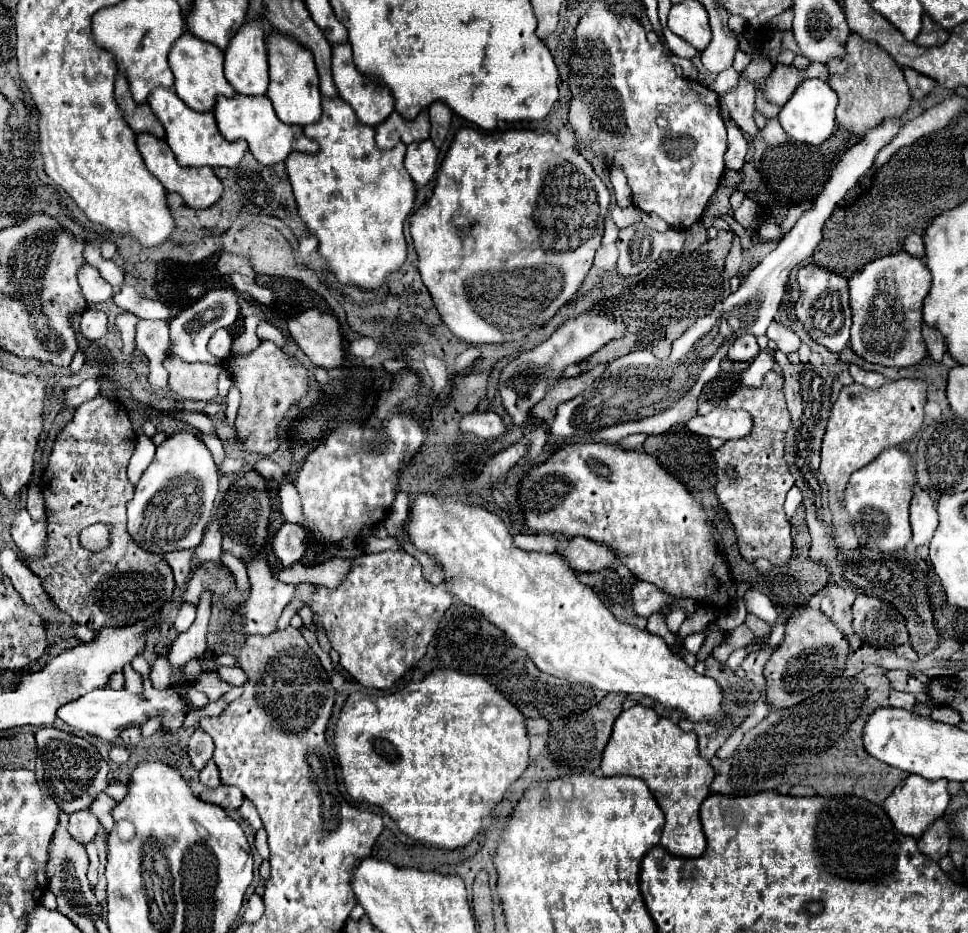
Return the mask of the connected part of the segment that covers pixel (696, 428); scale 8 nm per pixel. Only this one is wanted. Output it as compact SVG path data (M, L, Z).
M718 407L708 415L692 417L686 427L696 435L714 435L720 439L738 439L750 433L752 419L746 411Z

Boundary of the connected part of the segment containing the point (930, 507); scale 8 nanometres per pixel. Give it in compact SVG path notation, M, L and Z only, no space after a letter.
M914 485L910 523L912 523L912 543L916 547L928 545L938 527L938 513L936 513L936 501L926 491L922 491L920 485Z

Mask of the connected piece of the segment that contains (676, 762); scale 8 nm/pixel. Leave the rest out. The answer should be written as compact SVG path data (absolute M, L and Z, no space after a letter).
M634 705L616 719L600 769L606 777L634 775L648 785L650 793L666 815L660 845L670 855L688 859L700 857L706 851L706 837L700 825L698 809L710 793L710 783L716 773L710 763L698 755L698 743L692 731L684 733L670 719L656 715L654 709Z

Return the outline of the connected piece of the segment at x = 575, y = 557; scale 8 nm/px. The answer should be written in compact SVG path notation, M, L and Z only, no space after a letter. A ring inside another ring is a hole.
M572 537L562 551L562 559L574 571L600 571L604 567L610 567L616 555L608 547L588 541L586 537Z

